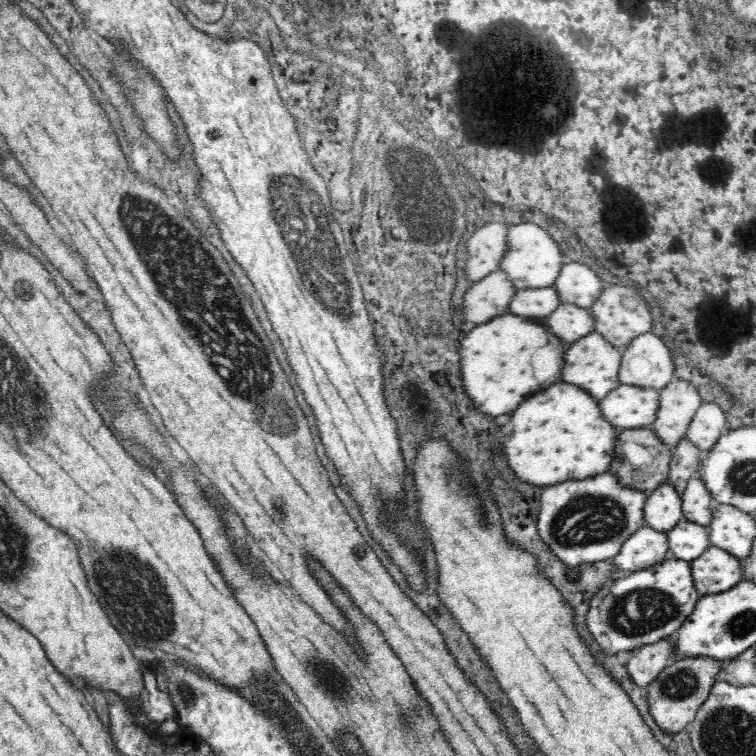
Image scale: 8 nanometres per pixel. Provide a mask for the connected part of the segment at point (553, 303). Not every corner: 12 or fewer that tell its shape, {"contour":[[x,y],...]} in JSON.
{"contour":[[556,287],[518,289],[510,312],[545,321],[561,303]]}

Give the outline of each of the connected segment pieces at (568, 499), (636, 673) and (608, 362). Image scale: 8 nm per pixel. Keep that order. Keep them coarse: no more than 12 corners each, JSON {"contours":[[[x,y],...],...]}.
{"contours":[[[614,471],[542,494],[538,533],[570,566],[613,562],[647,526]],[[677,640],[644,645],[626,667],[648,687],[676,658]],[[592,332],[570,344],[562,381],[600,401],[621,385],[622,350]]]}

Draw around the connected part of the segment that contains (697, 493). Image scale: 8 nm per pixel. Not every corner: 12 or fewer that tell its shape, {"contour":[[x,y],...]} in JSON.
{"contour":[[698,475],[681,495],[684,520],[708,528],[716,503]]}

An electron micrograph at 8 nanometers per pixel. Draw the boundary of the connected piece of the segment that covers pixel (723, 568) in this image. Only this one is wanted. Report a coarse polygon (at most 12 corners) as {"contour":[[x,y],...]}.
{"contour":[[714,545],[692,561],[701,595],[745,580],[741,560]]}

